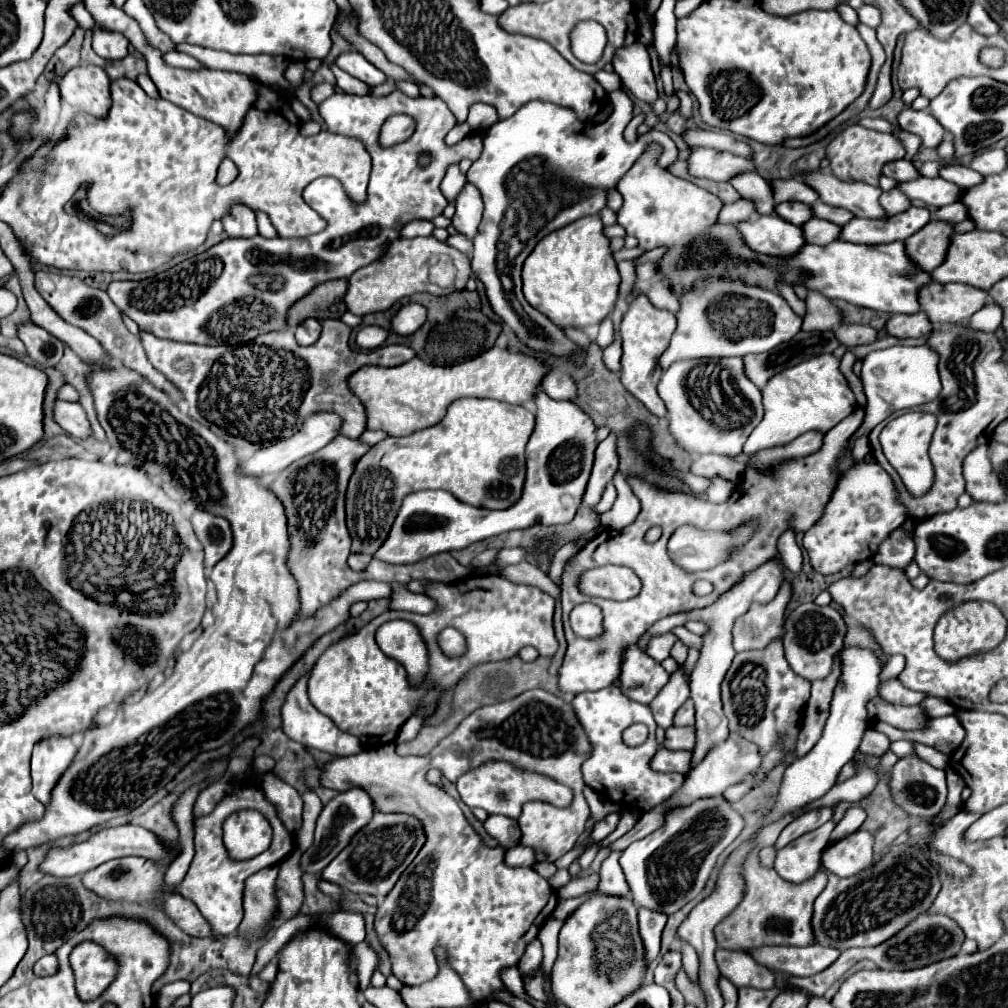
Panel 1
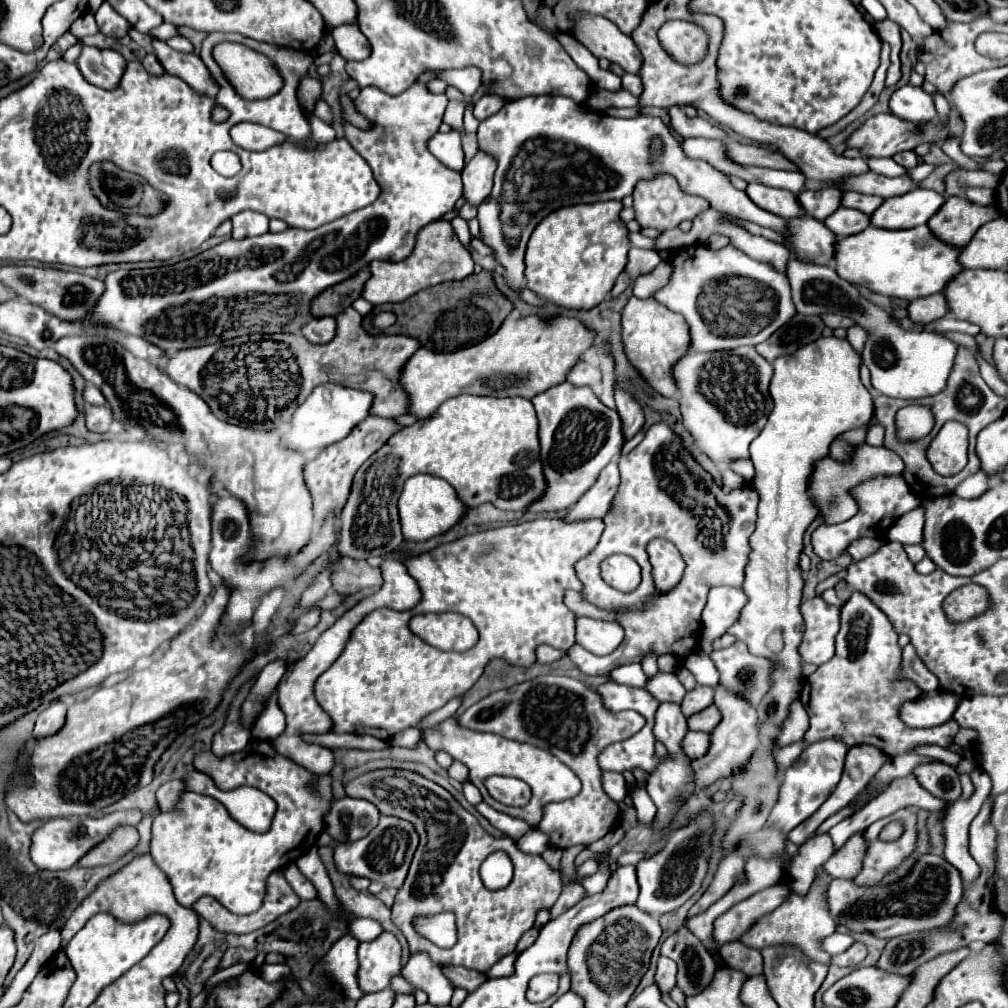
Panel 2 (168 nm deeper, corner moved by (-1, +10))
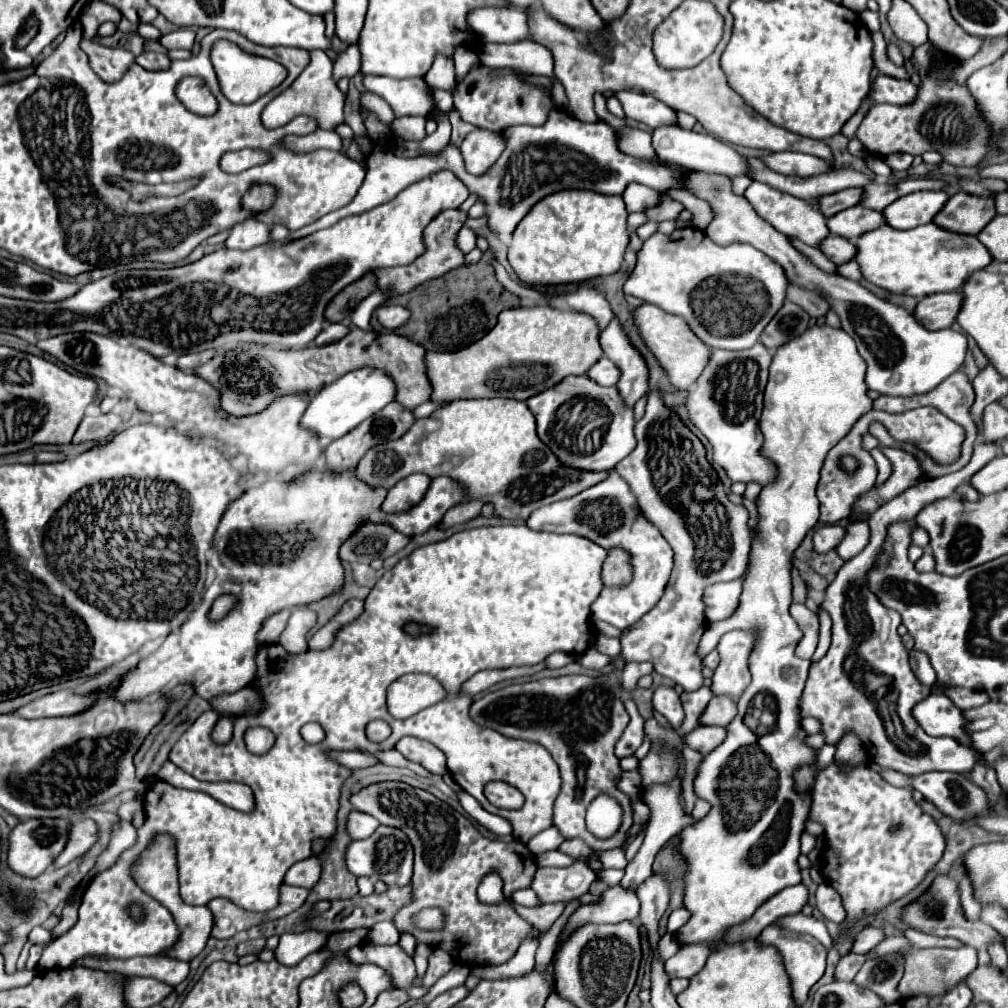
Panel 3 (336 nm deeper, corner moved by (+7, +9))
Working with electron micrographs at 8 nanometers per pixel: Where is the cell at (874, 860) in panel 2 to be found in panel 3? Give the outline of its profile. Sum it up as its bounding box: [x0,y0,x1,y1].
[809,760,945,928]

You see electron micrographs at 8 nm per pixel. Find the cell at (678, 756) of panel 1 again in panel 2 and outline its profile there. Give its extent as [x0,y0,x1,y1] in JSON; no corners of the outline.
[681,731,709,759]

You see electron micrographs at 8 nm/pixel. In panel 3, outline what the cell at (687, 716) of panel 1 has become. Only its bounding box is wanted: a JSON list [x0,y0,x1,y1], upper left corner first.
[681,686,713,734]

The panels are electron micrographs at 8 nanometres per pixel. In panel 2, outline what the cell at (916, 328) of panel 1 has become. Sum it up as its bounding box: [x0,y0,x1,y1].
[907,293,947,325]

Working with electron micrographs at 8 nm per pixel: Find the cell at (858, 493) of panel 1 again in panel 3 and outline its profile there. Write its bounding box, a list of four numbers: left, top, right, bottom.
[813,524,845,552]

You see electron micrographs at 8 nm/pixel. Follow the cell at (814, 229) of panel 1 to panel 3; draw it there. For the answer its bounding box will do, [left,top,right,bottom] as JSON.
[827,206,885,240]

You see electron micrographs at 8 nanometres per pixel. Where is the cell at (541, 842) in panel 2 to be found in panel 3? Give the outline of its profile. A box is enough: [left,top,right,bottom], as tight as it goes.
[527,826,565,856]

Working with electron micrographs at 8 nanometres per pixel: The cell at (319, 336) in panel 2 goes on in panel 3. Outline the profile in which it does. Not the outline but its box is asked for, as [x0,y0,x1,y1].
[315,322,351,346]

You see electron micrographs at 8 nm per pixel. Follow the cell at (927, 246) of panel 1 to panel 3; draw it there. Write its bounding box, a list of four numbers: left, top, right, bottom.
[935,192,995,234]

